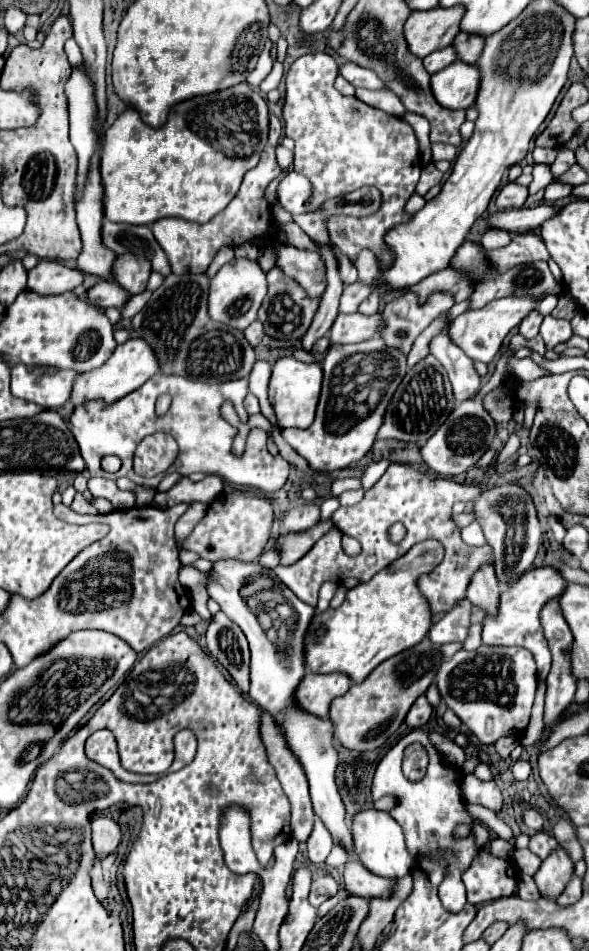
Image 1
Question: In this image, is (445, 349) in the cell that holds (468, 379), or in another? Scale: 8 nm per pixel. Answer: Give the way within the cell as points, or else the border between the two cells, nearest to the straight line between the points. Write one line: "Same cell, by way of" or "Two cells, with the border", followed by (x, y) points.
Same cell, by way of (455, 379), (445, 359)

